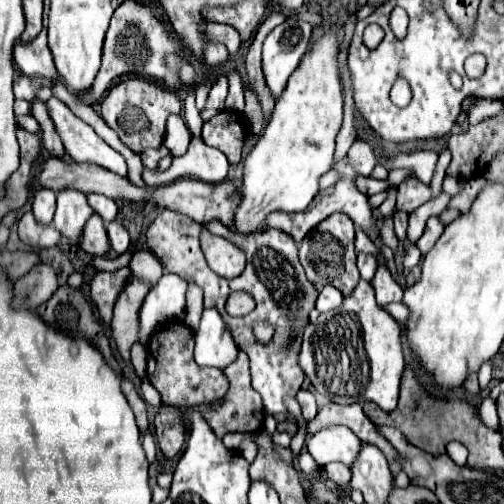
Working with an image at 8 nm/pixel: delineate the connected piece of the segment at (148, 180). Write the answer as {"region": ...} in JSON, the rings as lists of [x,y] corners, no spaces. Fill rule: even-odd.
{"region":[[[193,138],[185,156],[173,158],[171,168],[161,172],[159,168],[143,168],[143,180],[149,188],[159,188],[175,182],[177,178],[199,178],[209,184],[219,184],[227,178],[229,162],[219,150],[207,146],[201,138]]]}

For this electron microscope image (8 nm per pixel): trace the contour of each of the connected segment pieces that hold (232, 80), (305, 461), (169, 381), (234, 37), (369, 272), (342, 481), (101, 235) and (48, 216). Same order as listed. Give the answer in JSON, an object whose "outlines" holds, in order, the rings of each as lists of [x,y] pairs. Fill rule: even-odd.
{"outlines":[[[[229,72],[227,78],[229,78],[229,96],[227,96],[225,108],[231,110],[231,112],[243,112],[245,100],[243,100],[243,82],[241,82],[241,76],[237,72]]],[[[303,448],[301,450],[301,454],[299,454],[299,470],[305,474],[305,476],[309,476],[309,474],[313,474],[315,472],[315,468],[317,468],[317,464],[315,464],[315,460],[313,460],[313,456],[307,452],[307,448]]],[[[183,322],[167,324],[167,328],[159,330],[151,336],[146,346],[147,377],[151,384],[159,390],[163,404],[177,406],[177,408],[195,408],[205,402],[221,400],[229,388],[223,370],[217,368],[201,368],[194,360],[194,332]]],[[[207,22],[207,32],[205,32],[205,36],[207,36],[209,40],[215,40],[215,42],[225,44],[231,56],[235,56],[235,54],[239,52],[239,48],[241,48],[241,38],[239,38],[239,32],[237,32],[233,26]]],[[[359,252],[359,254],[357,254],[357,266],[359,266],[361,278],[367,280],[367,282],[371,282],[371,278],[373,278],[373,274],[375,274],[375,268],[377,268],[377,256]]],[[[331,462],[323,468],[327,472],[327,478],[333,480],[337,486],[347,486],[349,480],[351,480],[351,470],[349,466],[341,464],[341,462]]],[[[91,216],[83,228],[79,246],[93,254],[93,256],[105,256],[109,252],[109,240],[107,240],[107,232],[103,226],[103,220],[99,216]]],[[[39,188],[33,196],[33,214],[37,220],[41,220],[43,224],[51,224],[53,222],[53,214],[55,214],[55,198],[57,194],[49,188]]]]}

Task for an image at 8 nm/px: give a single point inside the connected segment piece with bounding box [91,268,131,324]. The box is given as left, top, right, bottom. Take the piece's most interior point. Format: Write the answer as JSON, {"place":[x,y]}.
{"place":[105,287]}

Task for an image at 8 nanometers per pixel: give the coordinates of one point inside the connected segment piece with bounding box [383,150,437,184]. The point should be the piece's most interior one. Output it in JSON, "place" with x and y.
{"place":[423,163]}

